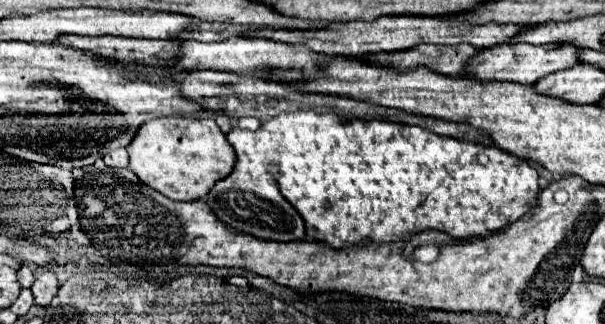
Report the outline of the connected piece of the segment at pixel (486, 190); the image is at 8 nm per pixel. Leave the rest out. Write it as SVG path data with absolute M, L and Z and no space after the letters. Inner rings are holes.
M297 110L281 112L257 132L233 128L227 140L237 152L237 164L225 180L211 188L205 202L227 226L263 238L269 232L305 232L307 226L307 236L331 248L357 246L365 240L375 244L409 240L423 230L441 230L455 240L467 240L507 228L537 204L541 192L537 170L501 148L443 138L425 128L395 122L341 120L335 114Z

